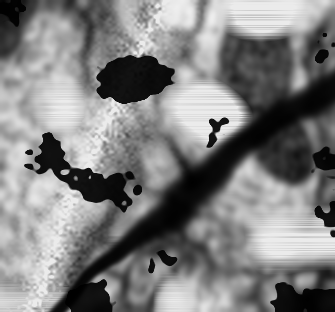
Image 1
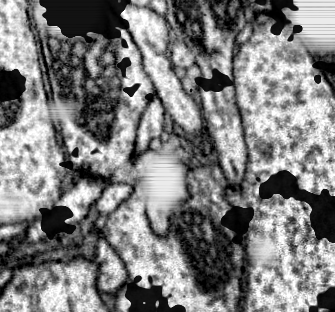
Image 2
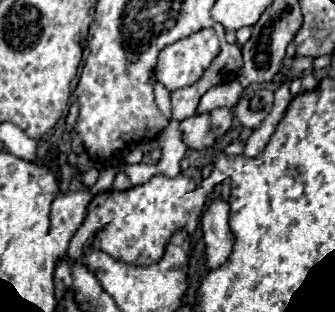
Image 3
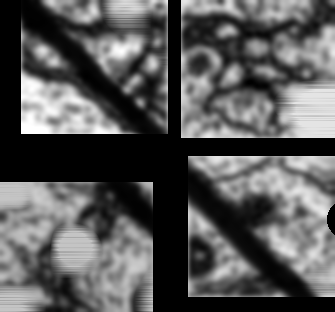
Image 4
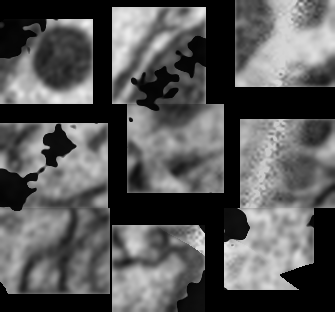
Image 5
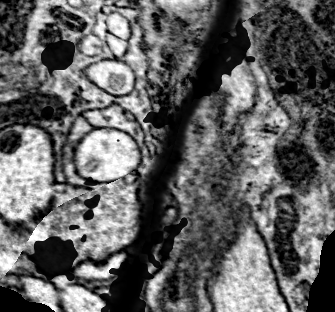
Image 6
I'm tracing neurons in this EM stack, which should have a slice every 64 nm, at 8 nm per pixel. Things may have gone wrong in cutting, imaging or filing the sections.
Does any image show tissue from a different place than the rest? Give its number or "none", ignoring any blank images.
6

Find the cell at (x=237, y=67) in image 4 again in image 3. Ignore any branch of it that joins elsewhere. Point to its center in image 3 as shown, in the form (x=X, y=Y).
(x=226, y=95)

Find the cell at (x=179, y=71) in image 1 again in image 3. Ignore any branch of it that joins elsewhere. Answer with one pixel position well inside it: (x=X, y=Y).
(x=180, y=65)

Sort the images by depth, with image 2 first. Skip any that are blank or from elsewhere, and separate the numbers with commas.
2, 5, 1, 3, 4

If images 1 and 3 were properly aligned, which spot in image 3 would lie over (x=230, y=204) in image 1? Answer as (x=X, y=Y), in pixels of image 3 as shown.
(x=18, y=108)

